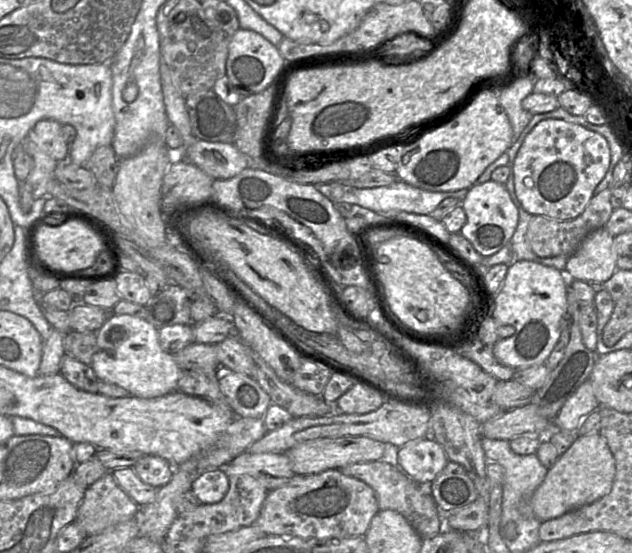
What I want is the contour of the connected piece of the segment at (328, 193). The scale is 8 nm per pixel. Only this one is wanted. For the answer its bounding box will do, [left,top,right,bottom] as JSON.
[314,179,469,215]

